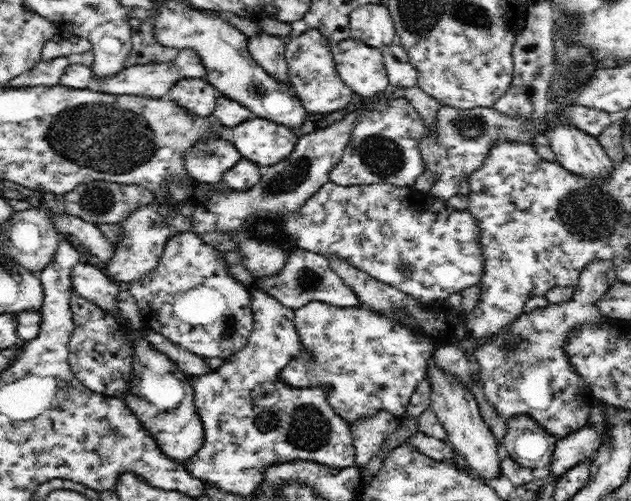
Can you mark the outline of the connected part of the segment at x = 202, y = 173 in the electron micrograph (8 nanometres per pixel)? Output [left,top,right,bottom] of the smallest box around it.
[184,138,241,184]

